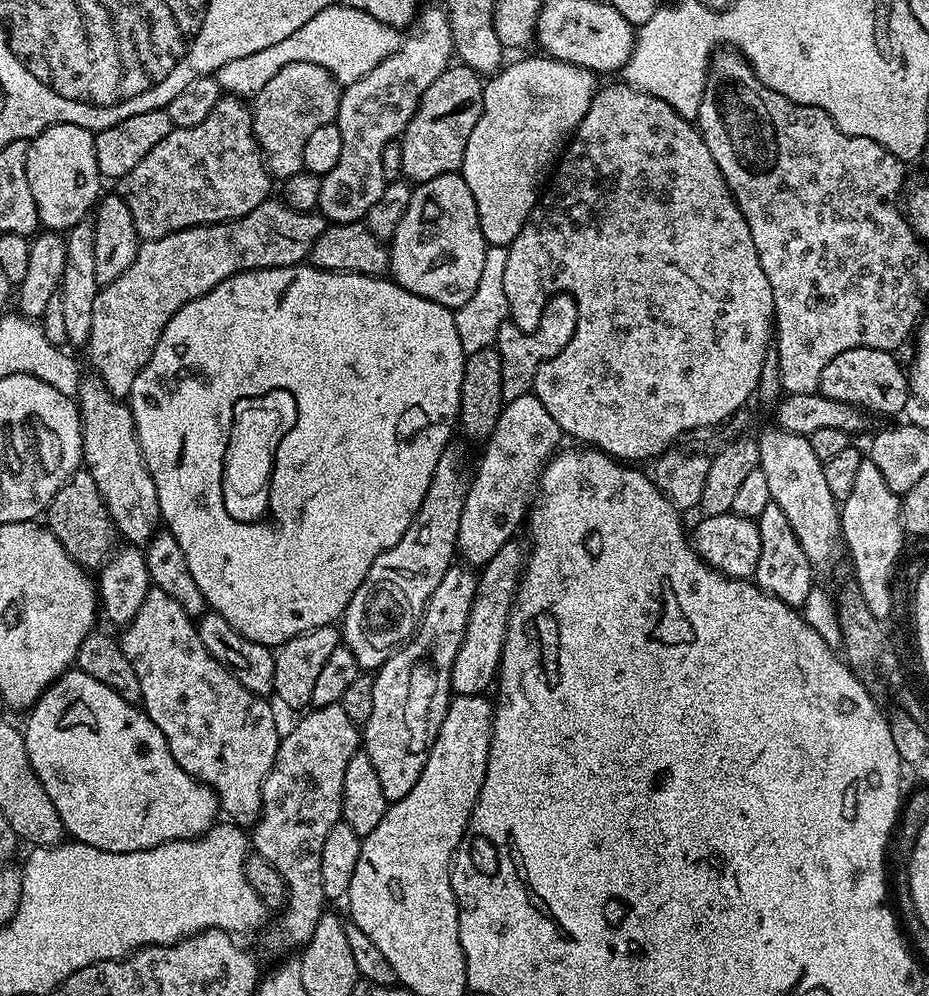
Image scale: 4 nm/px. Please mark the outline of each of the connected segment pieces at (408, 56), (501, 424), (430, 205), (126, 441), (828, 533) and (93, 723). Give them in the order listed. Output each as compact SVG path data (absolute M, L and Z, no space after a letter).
M443 7L428 8L425 12L423 9L415 28L413 36L405 35L401 39L397 52L340 93L334 122L342 134L342 154L334 170L320 177L322 191L318 194L318 212L325 221L355 224L367 217L370 206L382 198L386 183L382 174L382 150L386 150L389 142L403 136L410 118L414 118L422 94L430 90L430 82L453 63L452 31Z
M534 394L514 398L507 401L500 412L498 426L494 430L486 443L483 445L484 453L480 456L480 465L471 477L468 485L468 493L464 495L464 505L462 506L462 518L458 522L458 538L456 539L456 550L461 560L468 566L482 566L502 550L502 546L507 540L513 539L517 535L516 531L521 531L526 517L530 511L530 505L538 492L540 476L544 472L544 467L549 460L556 455L561 447L562 433L558 422L550 418L550 413L546 411L546 406L538 402Z
M454 172L442 174L413 187L410 206L406 206L406 214L402 216L402 222L398 222L398 230L394 230L390 241L390 276L398 286L410 290L410 294L418 294L430 302L438 302L443 308L455 310L470 302L470 294L474 294L478 278L482 278L482 262L486 262L488 247L480 229L478 210L474 206L474 194L470 194L470 186L466 186L463 175Z
M95 374L81 375L79 400L83 467L90 474L90 478L94 478L94 486L98 486L98 494L102 494L110 510L117 533L123 539L125 536L129 545L147 546L152 543L162 521L158 490L140 449L131 407L121 397L110 394L102 378Z
M771 426L758 436L760 466L758 471L766 474L772 503L782 506L782 512L794 529L794 538L802 542L802 550L817 573L828 572L835 566L841 552L840 509L830 486L826 486L824 461L814 454L806 436L787 432L782 427Z
M79 670L65 672L41 694L27 716L28 725L23 726L22 733L32 768L36 771L36 777L42 782L46 794L50 794L50 802L54 802L54 810L58 810L58 818L62 818L65 833L75 843L94 846L98 850L107 852L141 852L171 840L190 840L194 836L200 836L217 823L218 801L215 794L190 774L186 774L186 770L182 770L178 762L174 762L174 754L170 754L170 746L162 730L158 730L158 726L149 718L147 711L143 707L124 701L109 685L104 685L90 674Z

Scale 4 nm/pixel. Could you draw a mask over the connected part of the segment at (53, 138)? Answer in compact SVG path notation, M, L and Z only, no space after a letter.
M52 124L33 136L26 154L26 182L30 182L30 194L34 194L38 218L45 229L67 230L85 219L102 192L93 129Z

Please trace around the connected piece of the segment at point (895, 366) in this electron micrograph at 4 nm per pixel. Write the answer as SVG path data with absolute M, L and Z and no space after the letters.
M855 348L846 350L838 354L838 358L833 358L826 365L826 370L822 370L820 387L818 389L821 396L834 398L839 404L847 404L857 410L863 410L865 413L881 412L884 416L896 416L910 401L910 376L902 365L896 361L897 357L890 352L874 350L873 348Z

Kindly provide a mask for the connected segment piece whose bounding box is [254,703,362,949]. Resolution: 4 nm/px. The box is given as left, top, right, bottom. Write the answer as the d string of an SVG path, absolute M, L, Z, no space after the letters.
M340 703L312 708L305 711L304 716L292 729L283 733L278 754L274 758L274 766L264 779L262 786L262 806L260 819L254 825L254 836L260 839L258 851L286 882L288 901L279 909L276 925L272 932L276 940L284 948L296 948L307 944L314 934L314 926L318 926L318 918L326 910L324 891L322 890L322 842L326 842L326 834L330 834L330 826L341 823L342 817L342 782L346 782L346 766L350 758L362 744L362 732L353 720L342 710Z

